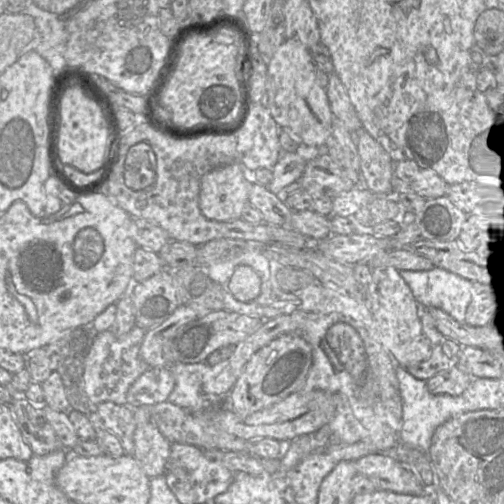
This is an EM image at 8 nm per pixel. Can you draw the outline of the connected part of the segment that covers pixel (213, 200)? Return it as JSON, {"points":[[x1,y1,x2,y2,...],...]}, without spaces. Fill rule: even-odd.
{"points":[[238,164,219,167,205,174,200,181,199,207,202,214,215,221,232,221,241,219,243,210,249,204,249,192,252,184,252,174]]}

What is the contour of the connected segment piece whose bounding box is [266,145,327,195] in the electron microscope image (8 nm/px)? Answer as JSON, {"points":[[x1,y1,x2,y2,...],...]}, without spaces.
{"points":[[300,145,294,152,281,152,266,188,277,195,285,186,298,182,306,164,322,154,327,154,326,146]]}

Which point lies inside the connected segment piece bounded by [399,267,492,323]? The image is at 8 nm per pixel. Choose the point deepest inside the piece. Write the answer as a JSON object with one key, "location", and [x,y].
{"location":[436,287]}

